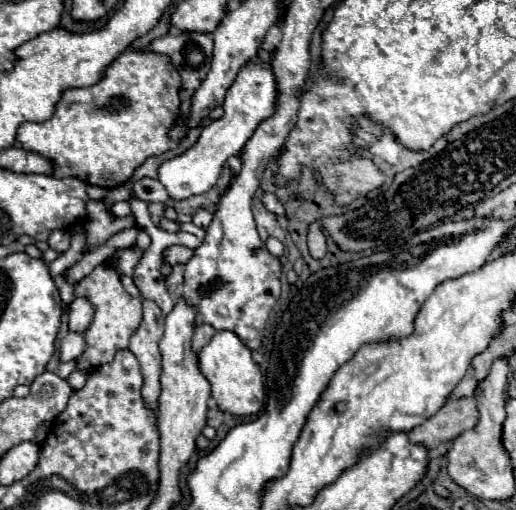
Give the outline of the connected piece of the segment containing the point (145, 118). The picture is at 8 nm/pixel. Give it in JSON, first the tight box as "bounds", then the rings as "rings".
{"bounds":[18,49,180,189],"rings":[[[126,49],[108,69],[106,77],[92,87],[72,87],[62,93],[54,115],[44,123],[24,123],[18,129],[18,141],[22,149],[44,155],[54,163],[54,177],[78,177],[90,185],[104,189],[126,183],[134,169],[148,157],[168,151],[168,131],[180,111],[180,77],[168,67],[168,55],[152,51]]]}

